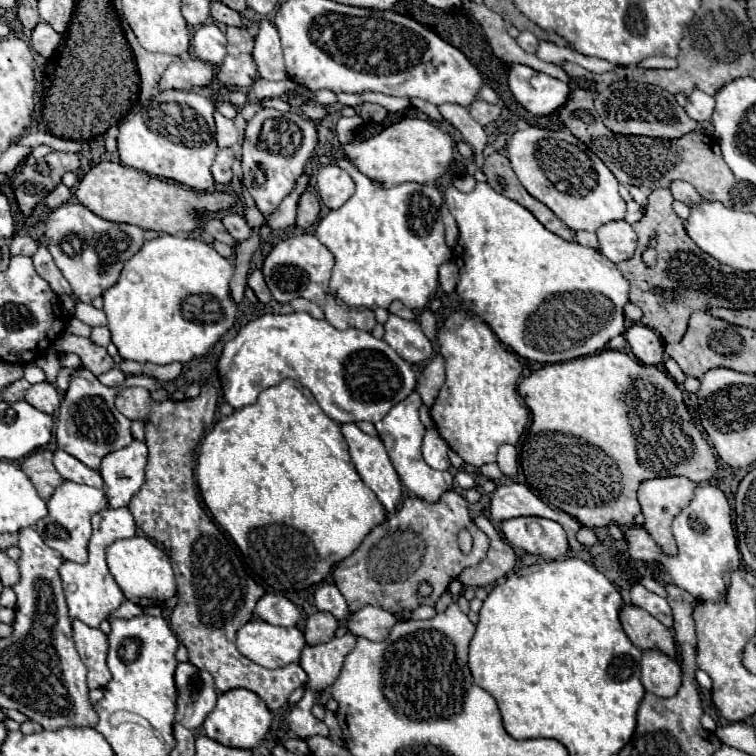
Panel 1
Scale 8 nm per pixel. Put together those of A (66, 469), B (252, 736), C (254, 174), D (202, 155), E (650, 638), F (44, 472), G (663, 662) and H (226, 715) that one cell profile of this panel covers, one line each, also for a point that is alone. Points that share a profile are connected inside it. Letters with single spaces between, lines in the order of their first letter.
A
B H
C
D
E
F
G

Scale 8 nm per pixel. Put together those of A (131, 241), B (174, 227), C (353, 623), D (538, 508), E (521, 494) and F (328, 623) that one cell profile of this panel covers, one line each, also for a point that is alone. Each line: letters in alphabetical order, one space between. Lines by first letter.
A
B
C
D E
F

